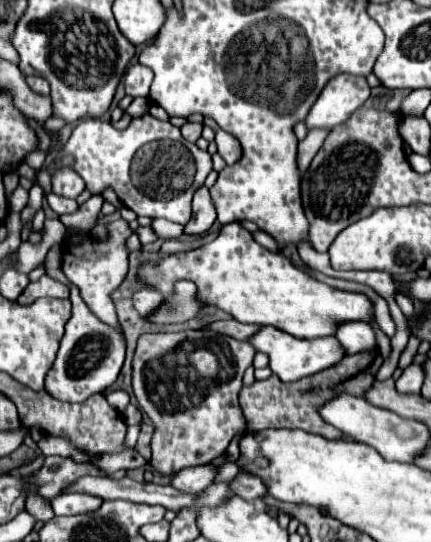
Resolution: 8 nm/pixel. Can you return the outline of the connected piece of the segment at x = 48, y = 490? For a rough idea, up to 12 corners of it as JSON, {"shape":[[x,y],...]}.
{"shape":[[47,457],[33,473],[41,495],[53,499],[83,475],[103,475],[95,465]]}

